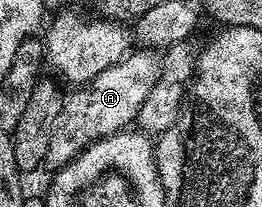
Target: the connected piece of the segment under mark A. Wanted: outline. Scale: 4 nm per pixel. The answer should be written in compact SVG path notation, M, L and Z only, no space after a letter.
M137 48L125 55L111 68L99 72L89 82L78 85L73 95L61 103L61 111L53 125L51 144L47 144L45 166L56 172L79 155L92 142L106 138L128 127L137 117L158 78L163 73L163 62L149 48Z

